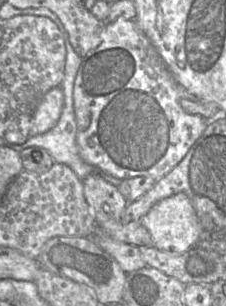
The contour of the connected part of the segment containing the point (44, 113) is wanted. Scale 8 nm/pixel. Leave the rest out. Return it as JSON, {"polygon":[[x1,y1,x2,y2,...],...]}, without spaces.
{"polygon":[[61,86,50,89,38,104,30,129,30,137,42,134,53,128,61,115,64,95]]}

